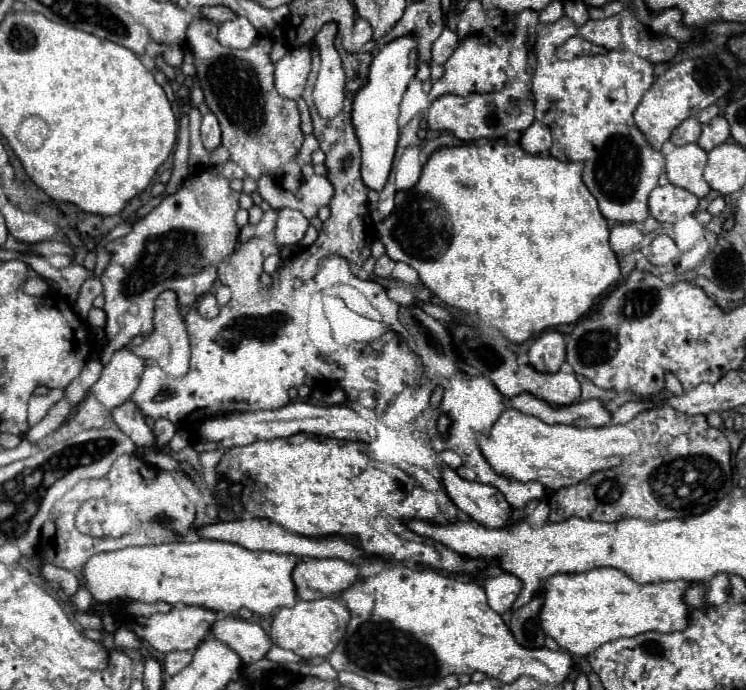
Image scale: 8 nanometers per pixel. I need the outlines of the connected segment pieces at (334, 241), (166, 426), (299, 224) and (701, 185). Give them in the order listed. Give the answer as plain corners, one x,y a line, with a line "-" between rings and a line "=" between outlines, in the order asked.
312,108
312,120
314,120
314,136
320,142
322,152
326,154
328,180
332,180
332,186
336,188
336,196
332,198
332,204
330,204
332,214
322,224
322,232
320,232
318,240
300,254
300,260
306,264
306,268
302,268
302,270
308,274
300,274
296,278
310,280
316,274
318,264
330,254
338,254
338,256
346,258
348,262
352,262
352,272
358,274
362,264
370,256
370,248
368,248
366,234
364,234
364,220
368,214
368,208
366,208
368,188
364,186
364,182
360,178
360,144
356,140
354,128
352,128
352,124
348,124
348,120
340,122
340,124
322,122
322,118
318,116
318,112
314,108
=
164,418
156,420
154,422
154,436
156,436
158,448
164,448
170,442
170,438
174,436
174,432
176,432
176,426
170,420
164,420
=
282,208
278,210
278,224
274,230
276,242
286,246
286,244
298,244
306,230
308,230
310,222
302,216
302,212
292,210
292,208
=
692,142
676,146
666,154
666,174
670,184
686,188
698,198
704,198
710,192
708,182
702,178
704,160
708,160
708,154
698,144

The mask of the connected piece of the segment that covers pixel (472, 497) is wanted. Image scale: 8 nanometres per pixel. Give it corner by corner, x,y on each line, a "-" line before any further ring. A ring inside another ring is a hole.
440,464
438,468
442,472
448,496
462,512
486,528
504,528
508,524
512,508
498,488
480,482
468,482
452,468
444,468

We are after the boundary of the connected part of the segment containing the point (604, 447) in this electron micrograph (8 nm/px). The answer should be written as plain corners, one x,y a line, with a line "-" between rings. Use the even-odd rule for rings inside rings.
506,408
488,436
478,436
478,446
496,474
518,482
540,480
546,488
558,490
578,484
592,472
614,468
620,460
636,452
636,434
624,424
602,428
578,428
566,424
546,424
536,416

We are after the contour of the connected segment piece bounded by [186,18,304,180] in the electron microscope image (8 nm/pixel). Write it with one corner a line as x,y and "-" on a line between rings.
194,18
186,30
186,40
188,46
192,48
192,54
196,58
196,74
200,78
206,104
208,108
218,116
220,128
222,128
222,146
228,148
232,160
254,180
258,180
262,174
274,176
278,170
286,164
292,162
304,142
304,134
300,130
300,114
296,108
294,100
284,100
274,84
274,64
270,62
270,50
272,50
272,40
268,36
260,36
254,40
250,48
244,50
234,50
234,48
224,48
216,40
216,24
206,20
206,18

